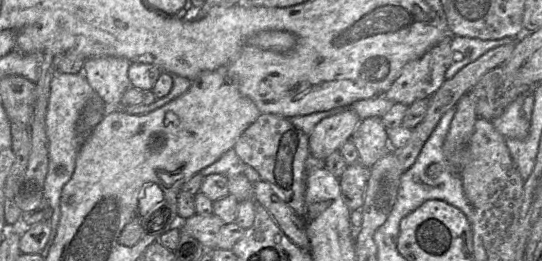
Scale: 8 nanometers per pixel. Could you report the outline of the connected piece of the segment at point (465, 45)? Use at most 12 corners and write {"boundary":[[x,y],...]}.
{"boundary":[[452,37],[452,52],[464,58],[453,61],[445,80],[487,51],[508,44],[516,37],[481,40]]}

